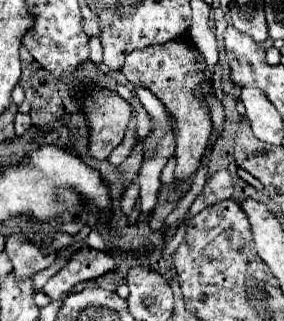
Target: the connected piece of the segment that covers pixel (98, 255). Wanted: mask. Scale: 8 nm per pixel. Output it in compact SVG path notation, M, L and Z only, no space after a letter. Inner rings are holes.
M83 247L71 255L65 267L61 267L43 287L43 293L51 301L61 301L77 283L95 279L107 271L115 269L115 259L105 253L91 247Z

